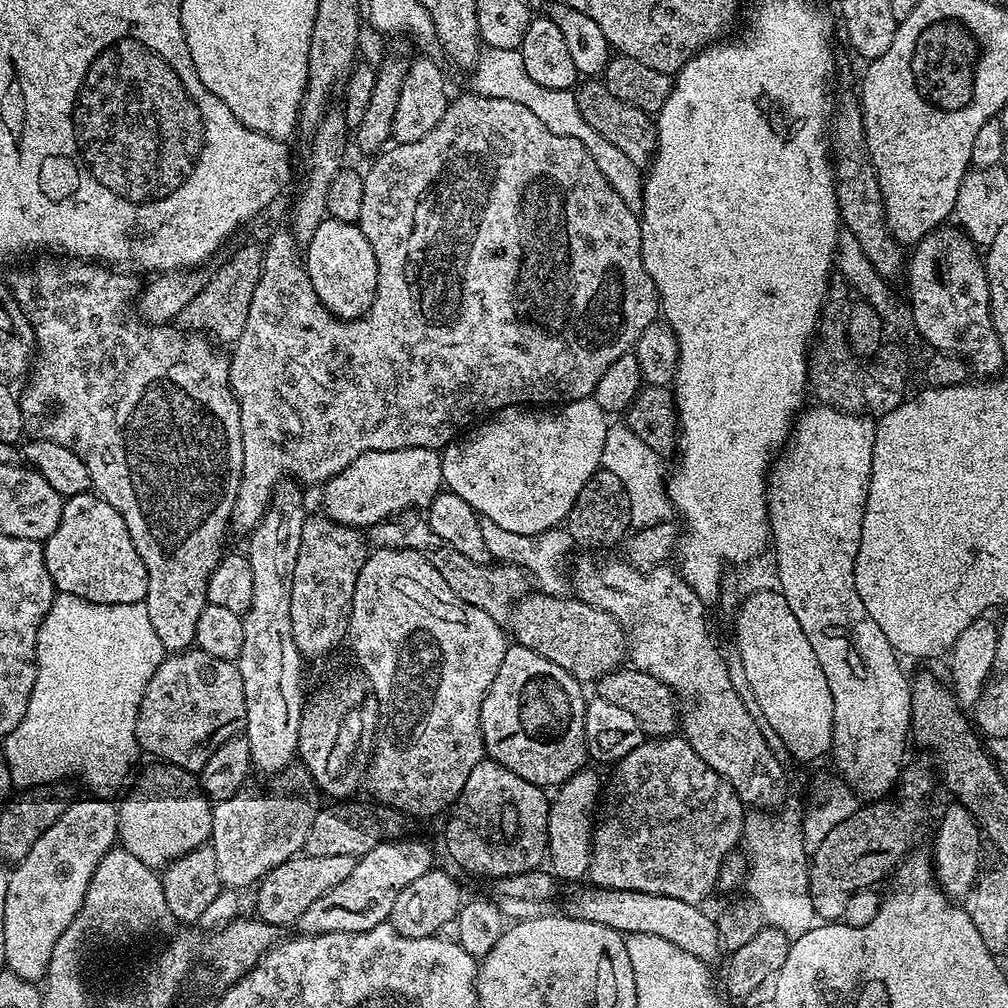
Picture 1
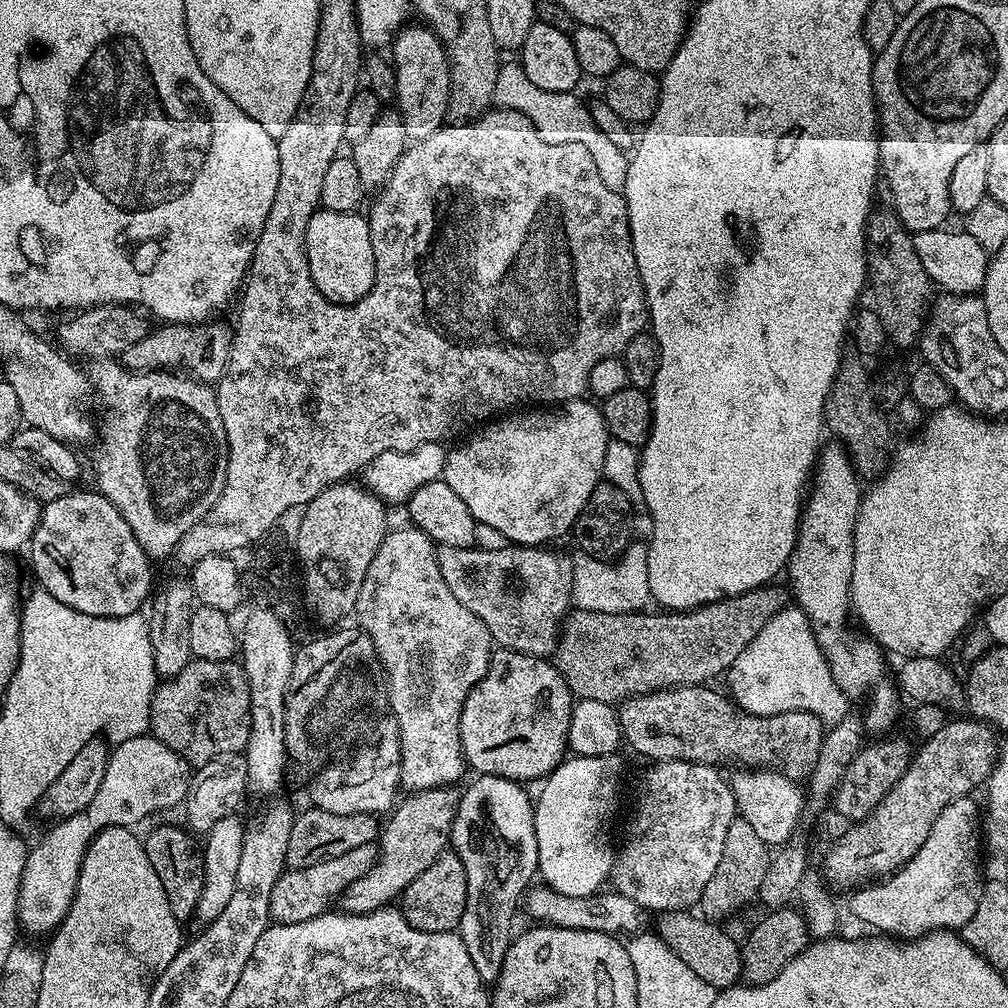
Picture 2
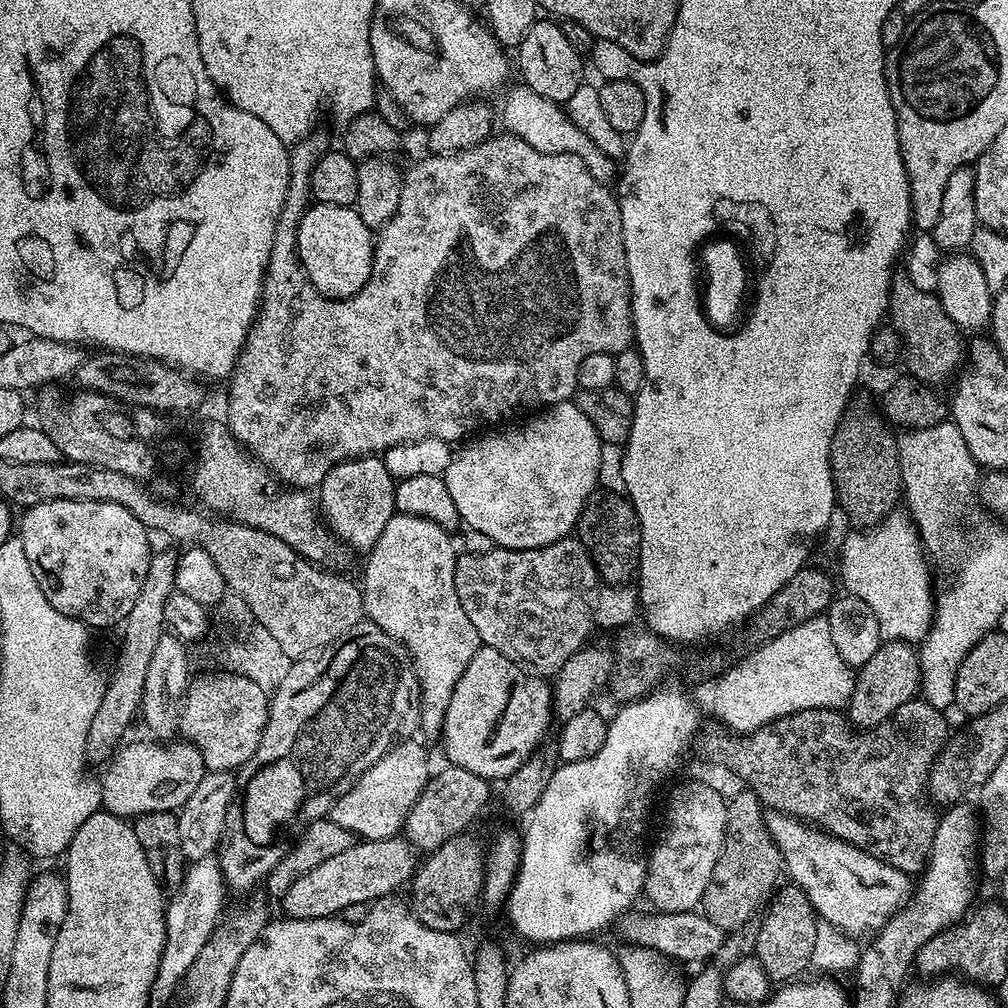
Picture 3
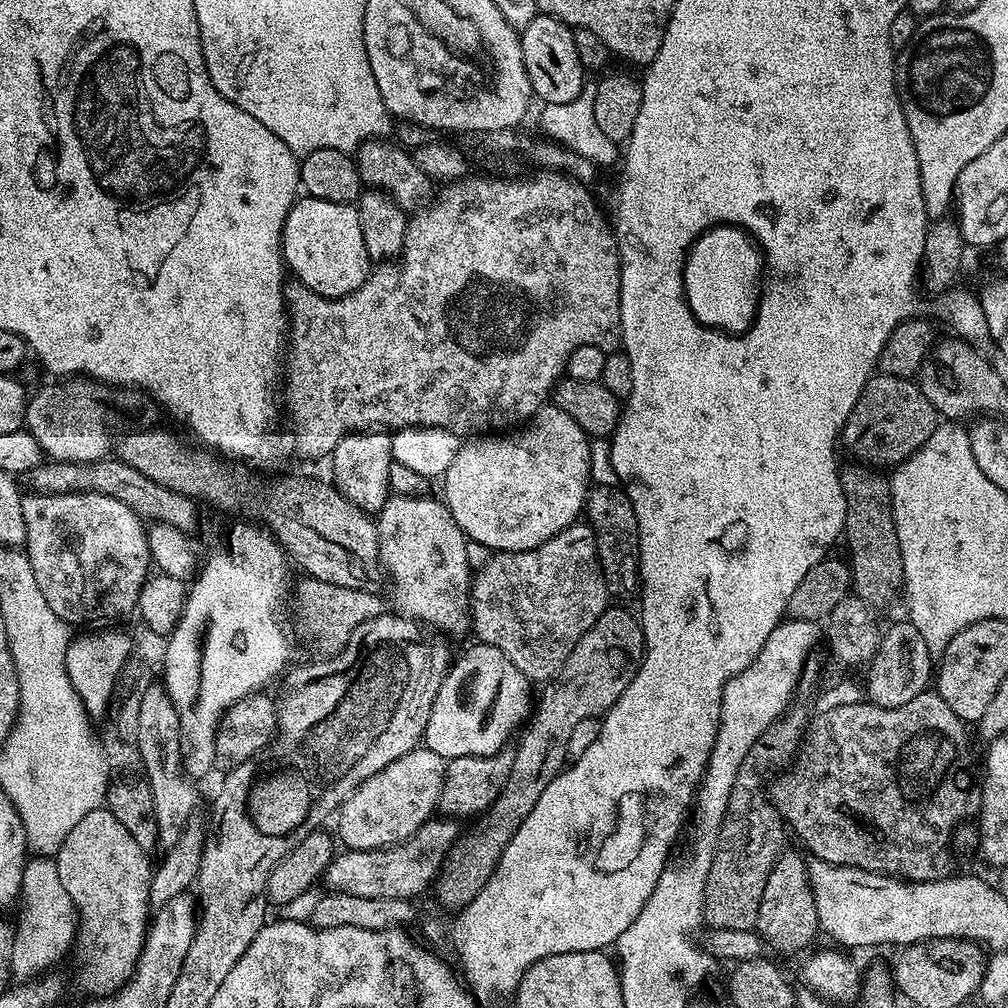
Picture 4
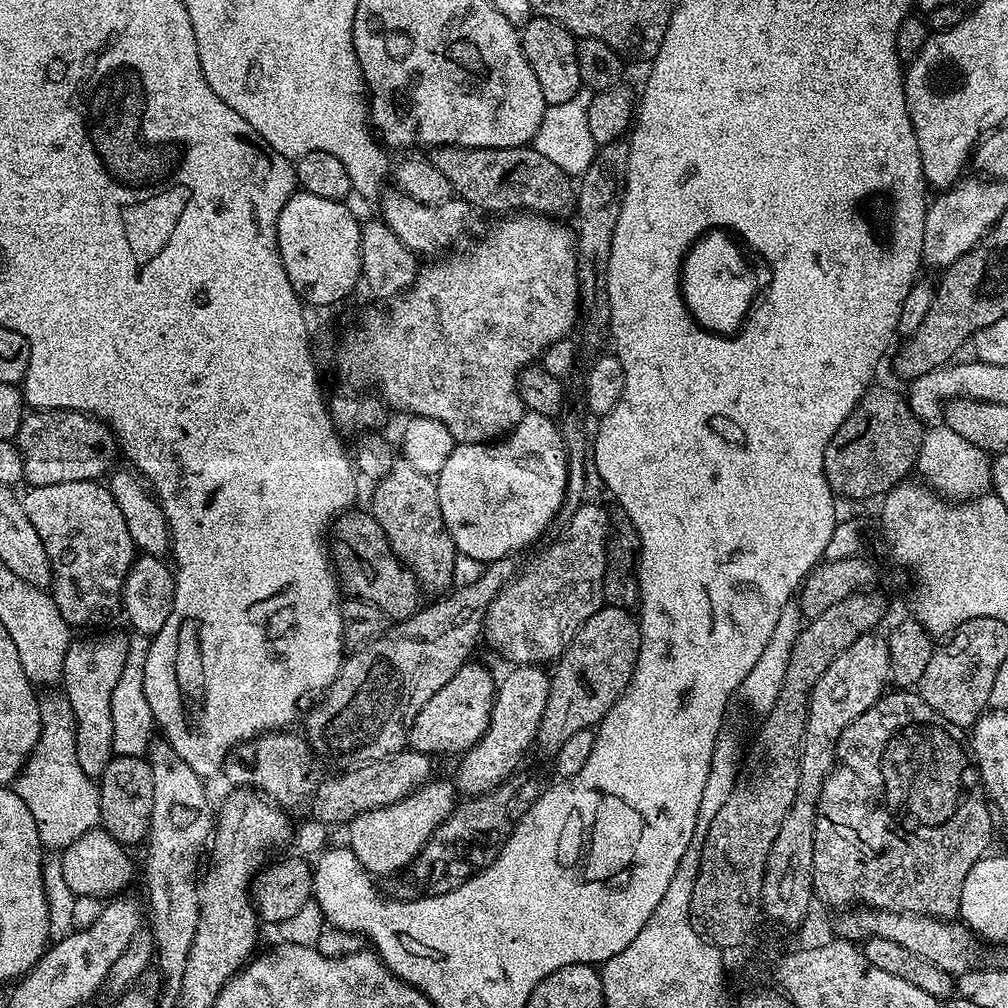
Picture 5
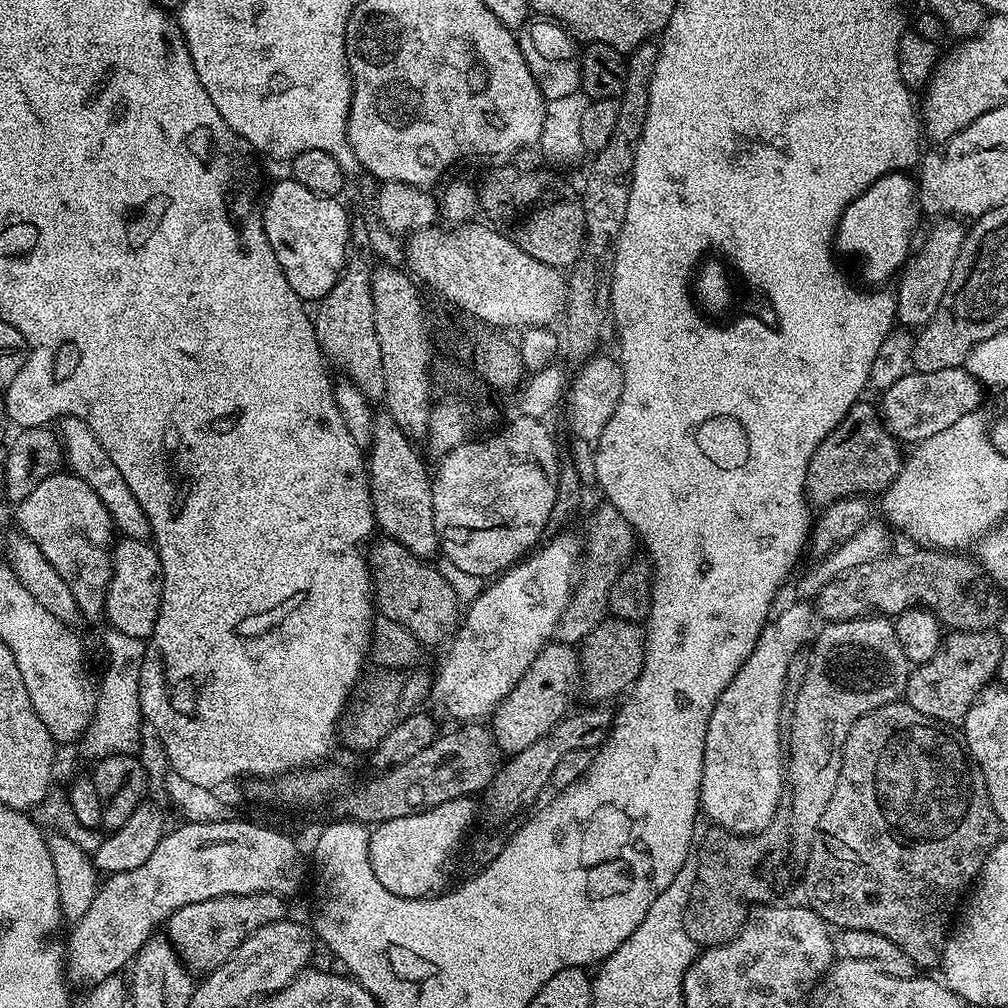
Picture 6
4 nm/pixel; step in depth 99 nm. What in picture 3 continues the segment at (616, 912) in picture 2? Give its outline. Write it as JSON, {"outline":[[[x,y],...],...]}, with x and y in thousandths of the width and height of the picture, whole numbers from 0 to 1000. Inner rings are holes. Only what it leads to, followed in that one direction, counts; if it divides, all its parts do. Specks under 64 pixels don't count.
{"outline":[[[624,903],[615,910],[613,922],[619,928],[618,932],[624,937],[632,937],[638,940],[647,940],[664,953],[676,952],[679,956],[697,957],[706,950],[712,942],[720,928],[718,922],[708,919],[704,911],[700,911],[697,904],[686,905],[657,905],[654,903],[642,903],[643,905],[631,905]]]}

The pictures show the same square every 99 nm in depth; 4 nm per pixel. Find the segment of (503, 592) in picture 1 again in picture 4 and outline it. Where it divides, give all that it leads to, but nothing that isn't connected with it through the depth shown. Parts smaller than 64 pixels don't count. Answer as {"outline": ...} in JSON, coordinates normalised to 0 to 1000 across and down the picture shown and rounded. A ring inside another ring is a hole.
{"outline":[[[572,518],[566,520],[562,526],[550,530],[550,534],[538,538],[538,542],[534,542],[530,546],[522,546],[521,548],[493,548],[485,551],[481,555],[480,563],[471,564],[470,570],[467,572],[466,603],[467,599],[468,623],[472,626],[471,634],[475,638],[494,641],[494,645],[498,645],[498,649],[502,649],[505,657],[526,677],[533,677],[532,675],[543,677],[547,675],[558,661],[558,657],[562,657],[565,645],[569,645],[573,633],[577,633],[577,629],[581,629],[581,625],[585,625],[585,621],[589,621],[591,614],[599,608],[600,603],[604,602],[605,599],[603,583],[599,579],[599,570],[595,564],[595,555],[591,553],[591,535],[587,529],[586,522],[582,518]]]}

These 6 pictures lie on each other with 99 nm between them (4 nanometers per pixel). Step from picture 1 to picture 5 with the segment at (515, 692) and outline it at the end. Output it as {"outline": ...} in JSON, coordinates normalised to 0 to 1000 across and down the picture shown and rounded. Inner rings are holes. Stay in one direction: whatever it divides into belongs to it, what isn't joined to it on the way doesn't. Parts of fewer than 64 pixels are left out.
{"outline":[[[471,657],[460,659],[454,669],[450,669],[450,673],[446,673],[446,677],[442,677],[442,681],[438,681],[438,685],[435,685],[435,688],[431,688],[431,692],[427,692],[419,704],[415,704],[415,712],[411,712],[405,725],[404,741],[411,746],[426,748],[463,746],[476,735],[484,722],[493,682],[493,676],[488,676],[482,664],[475,663]]]}

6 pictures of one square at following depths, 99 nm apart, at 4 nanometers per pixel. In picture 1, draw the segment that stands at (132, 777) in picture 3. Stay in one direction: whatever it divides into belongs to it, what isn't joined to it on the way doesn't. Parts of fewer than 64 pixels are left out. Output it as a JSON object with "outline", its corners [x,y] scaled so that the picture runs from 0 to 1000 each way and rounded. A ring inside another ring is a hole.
{"outline":[[[107,792],[72,793],[71,798],[30,839],[30,847],[22,851],[8,866],[6,879],[6,903],[4,913],[4,952],[7,963],[18,966],[33,974],[45,971],[47,959],[50,958],[54,937],[62,930],[62,925],[69,919],[85,890],[86,880],[93,870],[93,865],[102,849],[116,836],[115,803],[116,799]]]}

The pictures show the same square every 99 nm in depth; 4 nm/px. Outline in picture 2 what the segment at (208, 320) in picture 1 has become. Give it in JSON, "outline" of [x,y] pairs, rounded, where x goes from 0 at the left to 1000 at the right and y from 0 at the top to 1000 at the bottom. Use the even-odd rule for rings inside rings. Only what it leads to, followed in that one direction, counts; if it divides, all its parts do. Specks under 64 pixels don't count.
{"outline":[[[215,319],[196,321],[163,321],[155,323],[148,333],[140,332],[121,351],[124,365],[132,367],[179,367],[197,380],[213,382],[224,367],[230,346],[231,326]]]}

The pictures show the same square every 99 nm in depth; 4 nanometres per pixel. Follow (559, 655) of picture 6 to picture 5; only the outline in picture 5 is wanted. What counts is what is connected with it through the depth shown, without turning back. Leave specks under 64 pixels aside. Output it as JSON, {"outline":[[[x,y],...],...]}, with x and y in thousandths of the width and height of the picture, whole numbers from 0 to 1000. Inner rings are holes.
{"outline":[[[514,659],[505,664],[500,676],[495,676],[483,724],[471,740],[455,751],[450,777],[461,791],[489,786],[498,776],[513,769],[512,761],[519,756],[524,741],[532,738],[538,704],[542,704],[545,668],[535,659]]]}

